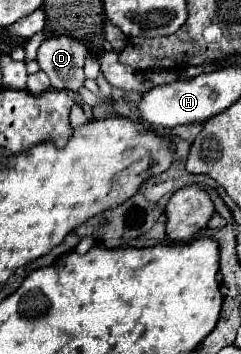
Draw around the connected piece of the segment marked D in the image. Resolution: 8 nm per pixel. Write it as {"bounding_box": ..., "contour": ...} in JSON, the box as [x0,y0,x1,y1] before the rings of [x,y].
{"bounding_box":[36,37,86,93],"contour":[[[50,37],[42,41],[36,61],[58,91],[80,93],[84,89],[86,47],[72,37]]]}

